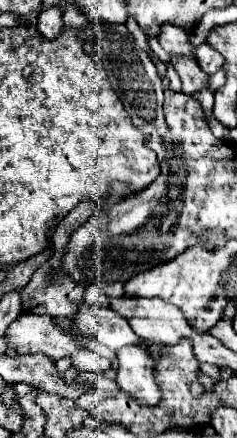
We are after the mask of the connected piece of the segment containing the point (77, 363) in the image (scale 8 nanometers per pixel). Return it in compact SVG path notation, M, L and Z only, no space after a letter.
M88 349L74 353L72 355L72 365L78 373L88 373L88 371L90 373L100 373L100 371L104 373L104 371L110 369L110 363L104 357L100 357L98 353L92 353Z

